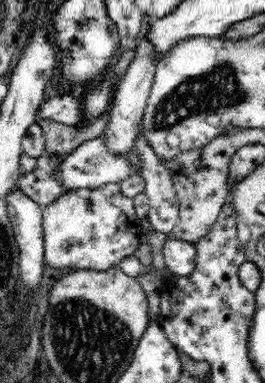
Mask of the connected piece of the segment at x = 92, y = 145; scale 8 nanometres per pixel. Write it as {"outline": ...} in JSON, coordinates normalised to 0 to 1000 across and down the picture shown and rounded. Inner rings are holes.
{"outline":[[[370,355],[362,363],[321,368],[253,402],[249,415],[208,446],[208,460],[249,499],[294,491],[377,491],[400,480],[449,483],[464,470],[509,457],[506,433],[491,433],[491,418],[475,405],[483,397],[438,405],[415,399],[415,392],[400,389],[400,360]]]}

